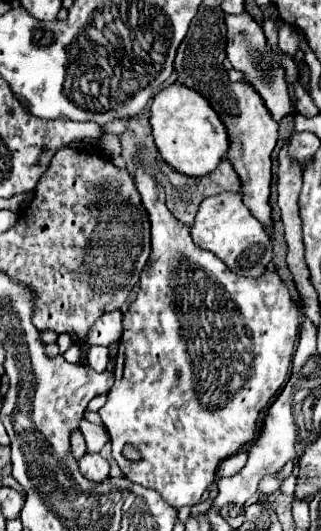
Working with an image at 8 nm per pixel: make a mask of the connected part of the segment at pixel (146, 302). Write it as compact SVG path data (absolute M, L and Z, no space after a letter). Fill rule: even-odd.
M134 159L134 179L136 179L136 187L142 195L142 203L150 215L150 223L152 223L152 253L148 259L148 265L144 267L142 275L140 275L140 291L136 295L136 299L130 303L130 309L124 313L124 333L120 339L120 347L118 347L118 357L116 357L116 371L114 371L114 385L108 393L108 401L106 405L98 411L104 427L108 429L110 441L112 441L112 457L116 459L116 463L120 465L122 473L138 485L144 485L148 489L158 491L164 501L168 505L172 505L174 509L182 509L182 507L192 507L196 503L200 503L202 495L206 493L206 487L214 481L216 469L218 465L236 455L244 443L250 443L256 437L258 431L258 419L262 417L264 409L270 405L272 397L278 393L278 389L282 387L282 383L286 381L286 375L290 373L290 361L292 361L292 353L294 353L294 343L298 341L298 333L300 333L300 307L290 299L288 287L282 283L282 279L278 277L278 273L274 271L266 271L260 279L248 279L248 277L240 277L234 275L214 253L200 249L198 245L194 245L192 237L190 237L190 229L186 225L182 225L180 221L176 221L172 217L172 213L166 207L166 193L162 189L162 185L150 177L144 169L142 163L138 163L138 159ZM130 443L134 445L140 453L142 459L140 461L128 461L122 455L124 445Z

